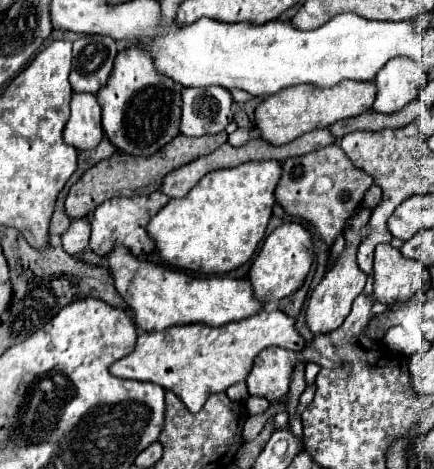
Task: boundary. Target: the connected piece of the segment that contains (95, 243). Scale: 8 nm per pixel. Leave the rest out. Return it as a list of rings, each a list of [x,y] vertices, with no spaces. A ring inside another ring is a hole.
[[[156,190],[152,194],[146,194],[146,196],[132,196],[132,198],[124,198],[124,196],[118,196],[118,198],[112,198],[112,200],[106,200],[104,204],[100,204],[90,222],[92,222],[92,236],[90,236],[90,248],[98,254],[98,256],[106,256],[114,244],[122,244],[126,246],[134,256],[142,256],[142,254],[148,254],[152,252],[154,248],[154,240],[150,238],[146,226],[150,222],[150,218],[162,208],[166,206],[170,198]]]

